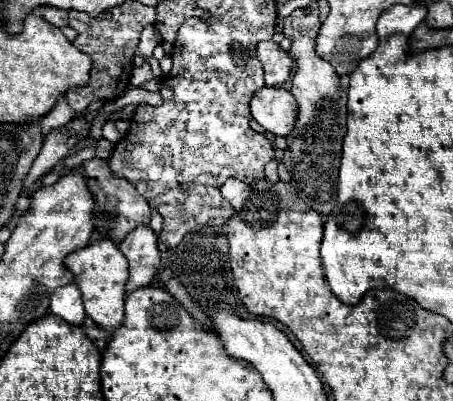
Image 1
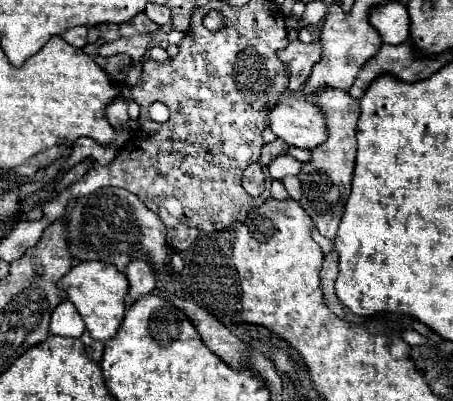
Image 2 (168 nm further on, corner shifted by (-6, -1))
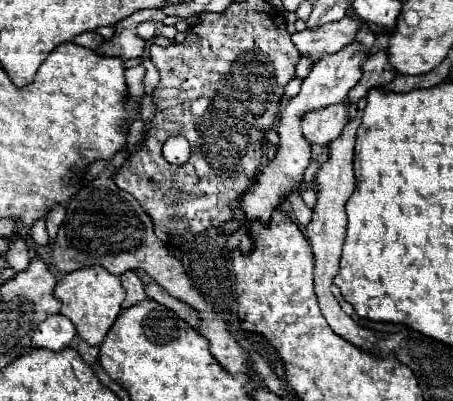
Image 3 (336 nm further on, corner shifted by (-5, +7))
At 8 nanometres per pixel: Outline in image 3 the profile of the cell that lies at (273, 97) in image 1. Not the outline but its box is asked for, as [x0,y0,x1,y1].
[300,104,348,146]

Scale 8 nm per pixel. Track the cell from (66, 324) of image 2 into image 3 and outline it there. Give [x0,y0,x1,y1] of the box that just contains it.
[32,314,76,352]

